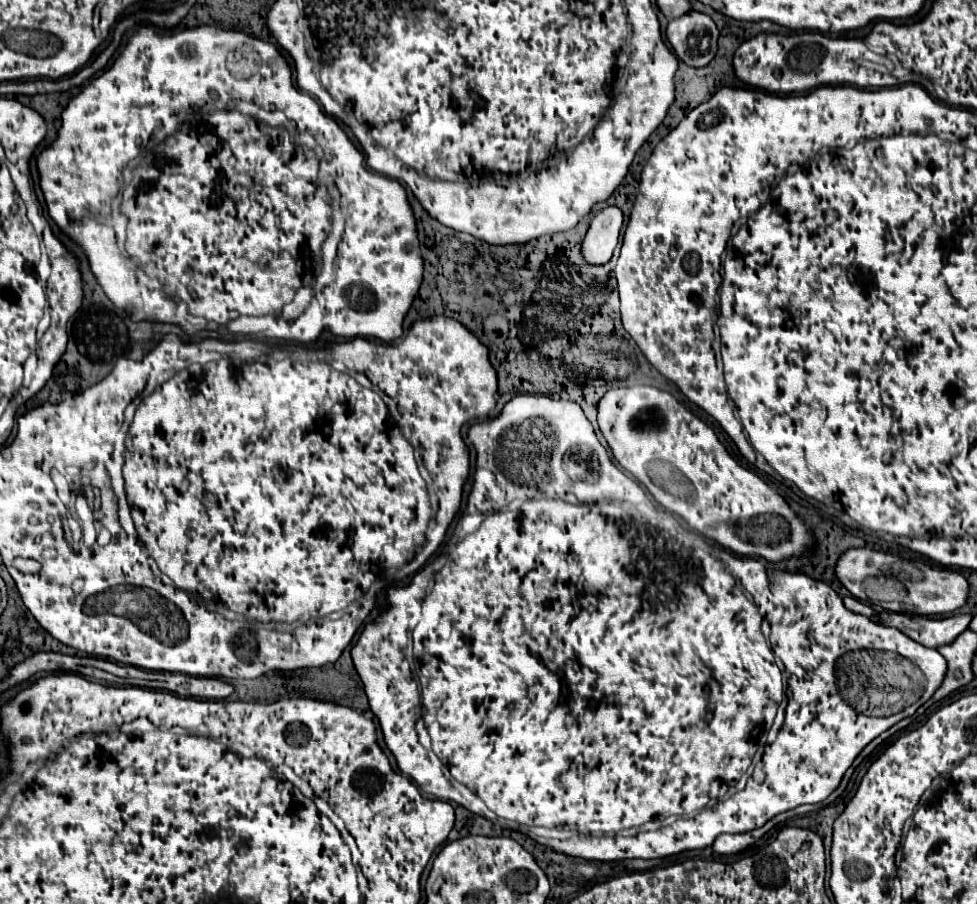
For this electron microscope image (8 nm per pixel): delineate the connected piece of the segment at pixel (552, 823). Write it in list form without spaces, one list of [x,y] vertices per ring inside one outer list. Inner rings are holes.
[[[519,394],[519,396],[515,396],[515,398],[511,398],[511,400],[509,400],[509,402],[507,402],[507,404],[505,404],[505,408],[503,408],[503,410],[501,410],[501,414],[499,414],[499,416],[497,416],[497,418],[493,418],[493,420],[487,420],[487,422],[479,422],[479,424],[473,424],[473,426],[471,426],[471,428],[469,428],[469,440],[471,440],[471,444],[473,444],[473,446],[475,446],[475,450],[477,450],[477,470],[475,470],[475,482],[473,482],[473,490],[471,490],[471,494],[469,494],[469,498],[467,498],[467,508],[465,508],[465,512],[463,512],[463,516],[479,516],[479,518],[485,518],[485,520],[483,520],[483,524],[481,524],[481,526],[479,526],[479,530],[477,530],[477,532],[473,532],[473,534],[469,534],[469,536],[465,536],[465,538],[463,538],[463,540],[461,540],[461,542],[459,542],[459,544],[457,544],[457,546],[455,546],[455,550],[453,550],[453,552],[451,552],[451,554],[449,554],[449,558],[447,558],[447,564],[445,564],[445,566],[443,566],[443,568],[441,568],[441,570],[439,570],[439,572],[437,572],[437,574],[435,574],[435,570],[433,570],[433,568],[431,568],[431,564],[427,564],[427,566],[425,566],[425,568],[421,568],[421,570],[419,570],[419,572],[417,572],[417,574],[415,574],[415,576],[413,576],[413,580],[411,580],[411,584],[409,584],[409,586],[405,586],[405,588],[391,588],[391,590],[389,590],[389,592],[387,592],[387,598],[391,598],[391,604],[393,604],[393,606],[391,606],[391,610],[389,610],[389,612],[387,612],[387,614],[383,614],[383,616],[381,616],[381,618],[377,618],[377,620],[375,620],[375,622],[371,622],[371,624],[367,624],[367,626],[365,626],[365,628],[363,628],[363,632],[361,632],[361,636],[359,636],[359,640],[357,640],[357,644],[355,644],[355,646],[353,646],[353,648],[351,648],[351,656],[353,656],[353,662],[355,662],[355,668],[357,668],[357,672],[359,672],[359,676],[361,676],[361,680],[363,680],[363,686],[365,686],[365,694],[367,694],[367,698],[369,698],[369,706],[371,706],[371,710],[373,710],[373,714],[375,714],[375,716],[377,716],[377,718],[379,718],[379,724],[381,724],[381,730],[383,730],[383,736],[385,736],[385,744],[387,744],[387,746],[389,746],[389,750],[391,750],[391,752],[393,752],[393,756],[395,756],[395,760],[397,760],[397,766],[399,766],[399,770],[401,770],[401,772],[403,772],[403,774],[407,774],[407,776],[409,776],[409,778],[411,778],[411,780],[415,780],[415,782],[417,782],[417,784],[419,784],[419,788],[421,788],[421,790],[423,790],[423,792],[425,792],[425,794],[433,794],[433,796],[435,796],[435,798],[439,798],[439,800],[455,800],[455,802],[457,802],[457,804],[461,804],[461,806],[465,806],[465,808],[467,808],[467,810],[469,810],[469,811],[470,811],[470,812],[472,812],[472,813],[473,813],[473,814],[477,814],[477,815],[480,815],[480,816],[483,816],[483,817],[485,817],[485,811],[486,811],[486,810],[485,810],[485,809],[484,809],[484,808],[485,808],[485,804],[487,804],[487,808],[489,808],[489,812],[491,812],[491,810],[493,810],[493,812],[495,812],[495,814],[499,814],[499,816],[497,816],[497,818],[503,818],[503,820],[511,820],[511,822],[517,822],[517,824],[509,824],[509,826],[517,826],[517,828],[519,828],[519,829],[517,829],[517,830],[518,830],[518,831],[520,831],[520,832],[522,832],[522,833],[525,833],[525,834],[526,834],[526,835],[528,835],[528,836],[529,836],[529,837],[531,837],[531,838],[532,838],[532,839],[533,839],[533,840],[537,840],[537,842],[541,842],[541,844],[545,844],[545,846],[549,846],[549,848],[553,848],[553,850],[557,850],[557,852],[563,852],[563,854],[569,854],[569,856],[579,856],[579,858],[587,858],[587,860],[625,860],[625,858],[643,858],[643,860],[649,860],[649,858],[663,858],[663,856],[671,856],[671,854],[679,854],[679,852],[683,852],[683,850],[701,850],[701,848],[707,848],[707,846],[711,846],[711,844],[713,844],[713,840],[715,840],[715,838],[717,838],[717,836],[719,836],[719,834],[725,834],[725,832],[731,832],[731,834],[739,834],[739,832],[751,832],[751,830],[755,830],[755,828],[761,828],[761,826],[763,826],[763,824],[765,824],[765,822],[769,822],[769,820],[771,820],[771,818],[773,818],[773,816],[777,816],[777,814],[781,814],[781,812],[787,812],[787,810],[791,810],[791,808],[797,808],[797,806],[801,806],[801,804],[815,804],[815,802],[823,802],[823,800],[825,800],[825,798],[827,798],[827,796],[829,796],[829,794],[831,794],[831,792],[833,792],[833,790],[835,790],[835,788],[837,788],[837,786],[839,786],[839,782],[841,782],[841,778],[843,778],[843,774],[845,774],[845,772],[847,772],[847,768],[849,768],[849,766],[851,766],[851,764],[853,764],[853,760],[855,760],[855,758],[857,758],[857,754],[859,754],[859,752],[861,752],[861,750],[863,750],[863,748],[865,748],[865,746],[867,746],[867,744],[869,744],[869,742],[871,742],[871,740],[873,740],[873,738],[877,738],[877,736],[879,736],[879,734],[881,734],[881,732],[885,732],[885,730],[889,730],[889,728],[891,728],[891,726],[893,726],[893,724],[897,724],[897,722],[899,722],[899,720],[903,720],[903,718],[907,718],[907,716],[911,716],[911,714],[913,714],[913,712],[915,712],[915,710],[917,710],[917,708],[919,708],[919,706],[921,706],[921,704],[925,704],[925,702],[927,702],[927,700],[929,700],[929,698],[931,698],[931,696],[933,696],[933,694],[935,694],[935,692],[937,692],[937,688],[939,688],[939,686],[941,686],[941,682],[943,682],[943,678],[945,678],[945,672],[947,672],[947,660],[945,660],[945,658],[943,658],[943,656],[941,656],[941,654],[939,654],[939,652],[937,652],[937,650],[931,650],[931,648],[925,648],[925,646],[921,646],[921,644],[917,644],[917,642],[915,642],[915,640],[911,640],[911,638],[909,638],[909,636],[905,636],[905,634],[903,634],[903,632],[901,632],[901,630],[897,630],[897,628],[887,628],[887,626],[883,626],[883,624],[879,624],[879,622],[873,622],[873,620],[869,620],[869,618],[865,618],[865,616],[859,616],[859,614],[853,614],[853,612],[847,612],[847,610],[845,610],[845,606],[843,606],[843,600],[841,600],[841,598],[839,598],[839,594],[837,594],[837,592],[835,592],[835,590],[833,590],[833,588],[831,588],[831,586],[827,586],[827,584],[823,584],[823,582],[817,582],[817,580],[813,580],[813,578],[809,578],[809,576],[805,576],[805,574],[789,574],[789,572],[767,572],[767,570],[765,570],[765,568],[763,568],[763,564],[761,564],[761,562],[759,562],[759,560],[751,560],[751,558],[749,558],[749,560],[747,560],[747,558],[745,558],[745,560],[741,560],[741,566],[739,566],[739,570],[737,570],[737,574],[735,574],[735,578],[739,578],[739,586],[741,586],[741,588],[743,588],[743,590],[745,590],[745,592],[749,592],[749,594],[755,594],[755,604],[757,604],[757,606],[759,606],[759,608],[761,608],[761,610],[765,610],[765,618],[767,618],[767,622],[769,622],[769,626],[771,626],[771,646],[773,646],[773,650],[779,650],[779,660],[781,660],[781,662],[783,662],[783,666],[785,666],[785,672],[787,672],[787,674],[789,674],[789,678],[787,678],[787,701],[782,701],[782,702],[781,702],[781,700],[783,700],[783,676],[781,676],[781,670],[779,670],[779,668],[777,668],[777,664],[775,664],[775,656],[773,656],[773,652],[771,652],[771,648],[769,648],[769,644],[767,644],[767,640],[765,640],[765,638],[763,638],[763,634],[761,634],[761,630],[759,630],[759,626],[761,626],[761,620],[763,620],[763,618],[761,618],[761,614],[759,614],[759,612],[757,612],[757,606],[755,606],[755,604],[753,604],[753,602],[749,602],[749,600],[747,600],[747,598],[745,598],[745,594],[743,594],[743,590],[739,590],[739,586],[735,586],[735,578],[731,578],[731,574],[729,574],[729,572],[727,572],[727,570],[725,570],[725,566],[723,566],[723,564],[721,564],[721,560],[719,560],[719,556],[717,556],[717,552],[715,552],[715,550],[713,550],[713,546],[709,546],[709,544],[707,544],[707,542],[705,542],[705,540],[703,540],[703,538],[701,538],[701,536],[699,536],[699,534],[697,534],[697,532],[693,532],[693,530],[692,530],[692,529],[691,529],[691,528],[689,528],[689,525],[688,525],[688,524],[687,524],[687,522],[685,522],[685,520],[683,520],[683,518],[681,518],[681,517],[678,517],[678,516],[674,516],[674,515],[673,515],[673,514],[671,514],[671,513],[670,513],[670,512],[667,512],[667,510],[664,510],[664,509],[663,509],[663,508],[662,508],[662,507],[661,507],[661,506],[659,506],[659,504],[658,504],[658,502],[657,502],[657,500],[655,500],[655,499],[654,499],[654,498],[653,498],[653,496],[651,496],[651,494],[649,494],[649,492],[648,492],[648,490],[647,490],[647,488],[645,488],[645,487],[644,487],[644,486],[642,486],[642,485],[641,485],[641,484],[639,484],[639,483],[641,483],[641,482],[639,482],[639,480],[637,480],[637,478],[635,478],[635,476],[633,476],[633,475],[632,475],[632,474],[631,474],[631,473],[628,473],[628,472],[627,472],[627,470],[625,470],[625,469],[624,469],[624,468],[623,468],[623,466],[621,466],[621,465],[620,465],[620,464],[619,464],[619,462],[617,462],[617,460],[615,460],[615,457],[614,457],[614,456],[613,456],[613,458],[611,458],[611,457],[610,457],[610,454],[609,454],[609,452],[608,452],[608,451],[607,451],[607,450],[605,450],[605,448],[603,448],[603,446],[601,446],[601,444],[599,444],[599,440],[597,440],[597,436],[595,436],[595,432],[593,432],[593,426],[591,426],[591,424],[589,424],[589,420],[587,420],[587,418],[585,418],[585,414],[583,414],[583,410],[581,410],[581,408],[579,408],[579,406],[577,406],[577,404],[575,404],[575,402],[565,402],[565,400],[551,400],[551,398],[547,398],[547,396],[529,396],[529,394],[523,394],[523,396],[521,396],[521,394]],[[515,500],[519,500],[519,506],[517,506],[517,510],[509,510],[509,506],[507,506],[507,504],[511,504],[511,502],[515,502]],[[563,582],[565,582],[565,590],[563,590],[563,592],[559,592],[559,594],[557,594],[557,592],[555,592],[555,594],[553,594],[553,602],[539,602],[539,604],[535,604],[535,606],[529,606],[529,610],[527,610],[527,612],[525,612],[525,610],[523,610],[523,614],[519,614],[519,616],[515,616],[515,618],[513,618],[513,624],[511,624],[511,626],[507,626],[507,628],[505,628],[505,632],[503,632],[503,640],[501,640],[501,642],[503,642],[503,644],[499,644],[499,634],[497,634],[497,632],[495,632],[495,630],[491,630],[491,628],[489,628],[489,624],[491,624],[491,622],[493,622],[493,620],[501,620],[501,618],[511,618],[511,614],[513,614],[513,612],[515,612],[515,608],[517,608],[517,604],[523,604],[523,602],[521,602],[521,592],[531,592],[531,598],[527,598],[527,602],[535,602],[535,598],[533,598],[533,596],[535,596],[535,592],[545,592],[545,590],[549,590],[549,588],[551,588],[551,586],[555,586],[555,584],[563,584]],[[413,616],[421,616],[421,622],[419,622],[419,624],[417,624],[417,626],[415,626],[415,630],[413,630],[413,644],[415,644],[415,650],[413,650],[413,656],[415,656],[415,664],[417,664],[417,674],[419,674],[419,682],[421,682],[421,684],[423,684],[423,718],[425,718],[425,726],[427,726],[427,730],[429,730],[429,736],[431,736],[431,746],[433,746],[433,750],[435,750],[435,752],[431,752],[431,750],[427,750],[427,748],[425,748],[425,746],[423,746],[423,744],[419,744],[419,738],[417,738],[417,732],[415,732],[415,724],[417,724],[417,720],[419,720],[419,718],[421,718],[421,696],[417,696],[417,682],[415,682],[415,680],[413,680],[413,672],[411,672],[411,668],[409,668],[409,662],[407,662],[407,658],[405,658],[405,654],[403,654],[403,640],[405,640],[405,636],[407,636],[407,634],[409,634],[409,632],[411,632],[411,628],[413,628],[413,624],[415,624],[415,620],[413,620]],[[853,650],[863,650],[863,654],[861,654],[861,662],[839,662],[839,666],[835,666],[835,662],[837,662],[837,660],[839,660],[839,658],[841,658],[841,656],[843,656],[843,654],[847,654],[847,652],[853,652]],[[867,650],[887,650],[887,652],[895,652],[895,654],[899,654],[899,656],[903,656],[903,658],[907,658],[907,660],[911,660],[911,662],[913,662],[913,664],[915,664],[915,666],[917,666],[917,668],[919,668],[919,670],[921,670],[921,672],[923,672],[923,680],[925,680],[925,682],[923,682],[923,694],[911,694],[911,696],[909,696],[909,700],[903,700],[903,702],[901,702],[901,708],[899,708],[899,702],[895,702],[895,698],[891,698],[891,690],[879,690],[879,654],[867,654]],[[765,736],[767,736],[767,743],[768,743],[768,744],[767,744],[767,746],[765,746],[765,752],[763,752],[763,758],[761,758],[761,762],[759,762],[759,764],[755,764],[755,770],[753,770],[753,774],[751,774],[751,778],[749,778],[749,780],[747,780],[747,786],[745,786],[745,788],[743,788],[743,790],[741,790],[741,792],[737,792],[737,794],[733,794],[733,796],[729,796],[729,798],[727,798],[727,800],[719,800],[719,802],[717,802],[717,804],[713,804],[713,806],[707,806],[707,804],[709,804],[709,802],[711,802],[711,800],[713,800],[713,798],[721,798],[721,796],[723,796],[723,794],[725,794],[725,792],[727,792],[727,788],[729,788],[729,784],[733,784],[733,782],[737,782],[737,780],[739,780],[739,778],[741,778],[741,776],[743,776],[743,774],[745,774],[745,772],[747,772],[747,768],[749,768],[749,764],[751,764],[751,760],[753,760],[753,756],[755,756],[755,752],[757,752],[757,748],[759,748],[759,746],[761,746],[761,744],[765,744]],[[469,788],[471,788],[471,790],[475,790],[475,792],[477,792],[477,794],[479,794],[479,798],[483,798],[483,802],[485,802],[485,804],[484,804],[484,803],[483,803],[483,802],[482,802],[482,801],[481,801],[481,799],[476,799],[476,801],[477,801],[477,802],[474,802],[474,800],[473,800],[473,793],[472,793],[472,792],[471,792],[471,790],[469,790]],[[595,822],[611,822],[611,826],[623,826],[623,828],[630,828],[630,829],[625,829],[625,830],[622,830],[622,831],[621,831],[621,834],[622,834],[622,835],[623,835],[623,836],[619,836],[619,834],[617,834],[617,832],[619,832],[619,830],[611,830],[611,834],[595,834]],[[541,828],[551,828],[551,830],[555,830],[555,832],[553,832],[553,834],[551,834],[551,836],[549,836],[549,838],[547,838],[547,836],[543,836],[543,834],[541,834]],[[557,832],[571,832],[571,836],[569,836],[569,838],[559,838],[559,836],[557,836]]]

